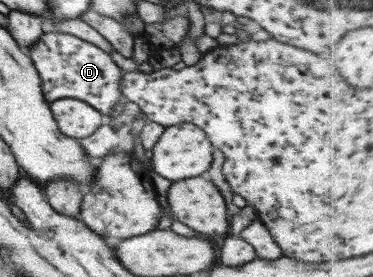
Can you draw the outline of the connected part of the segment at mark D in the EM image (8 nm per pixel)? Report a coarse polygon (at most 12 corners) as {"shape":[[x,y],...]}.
{"shape":[[42,33],[26,53],[49,103],[107,116],[121,71],[98,46]]}

